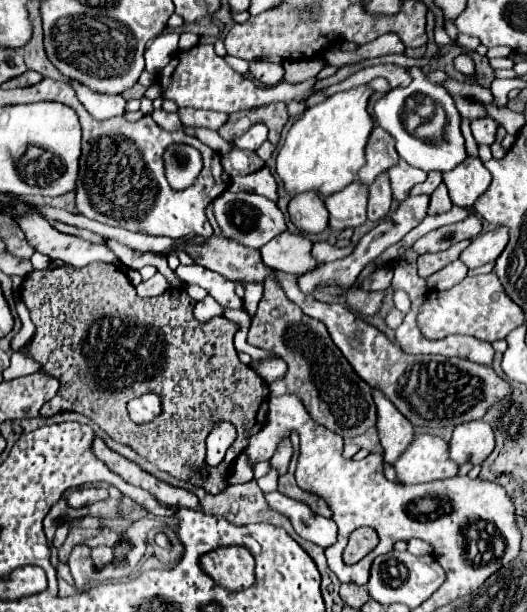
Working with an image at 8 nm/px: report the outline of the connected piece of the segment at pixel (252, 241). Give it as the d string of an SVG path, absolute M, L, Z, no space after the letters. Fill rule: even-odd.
M222 192L222 196L218 196L218 200L212 202L214 208L214 218L222 230L222 236L226 238L234 238L244 246L250 248L260 248L266 244L266 240L272 240L276 234L286 230L286 222L284 216L280 212L280 208L276 206L276 202L258 196L258 194L250 194L250 192Z

